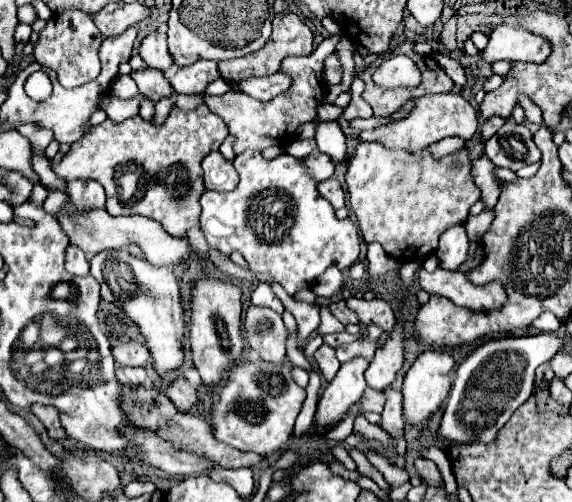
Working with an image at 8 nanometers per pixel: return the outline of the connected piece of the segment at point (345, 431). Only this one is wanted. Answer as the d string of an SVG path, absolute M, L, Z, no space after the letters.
M348 416L344 421L339 423L336 428L333 428L325 436L319 438L318 445L324 443L328 438L335 438L338 441L343 441L353 431L354 421L357 416Z

